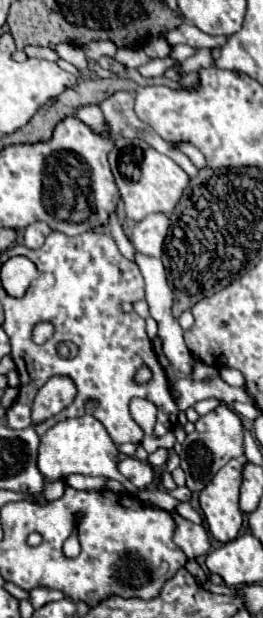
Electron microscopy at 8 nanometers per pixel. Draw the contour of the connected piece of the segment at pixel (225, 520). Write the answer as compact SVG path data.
M230 460L200 492L200 508L208 522L208 530L220 542L228 542L236 538L242 526L244 514L238 506L242 468L244 462Z

